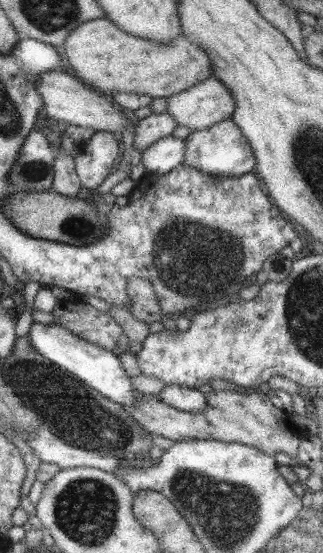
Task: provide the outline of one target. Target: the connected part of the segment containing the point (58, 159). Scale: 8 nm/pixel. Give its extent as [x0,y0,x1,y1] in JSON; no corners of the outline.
[51,148,80,199]

